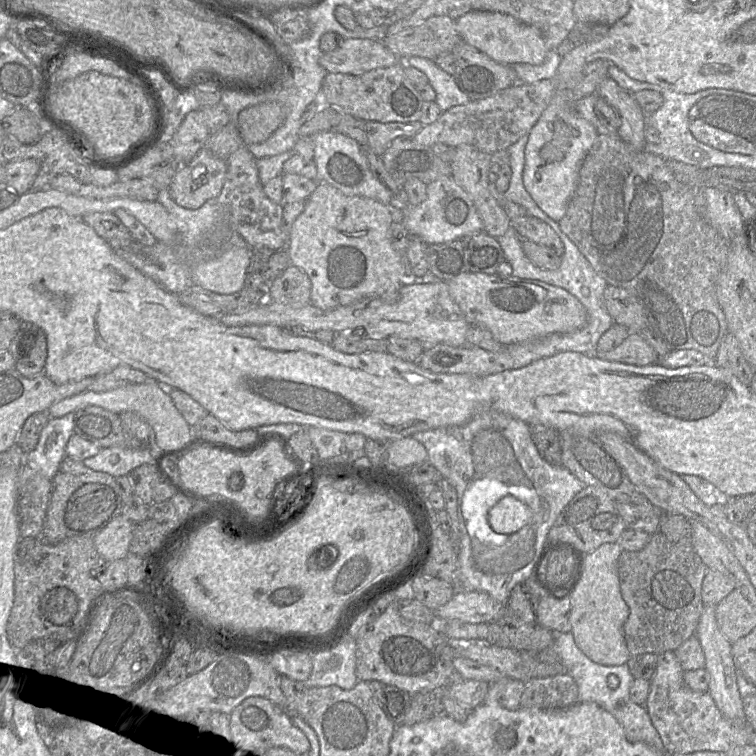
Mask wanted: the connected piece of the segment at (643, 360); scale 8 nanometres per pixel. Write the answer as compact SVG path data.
M630 332L627 338L616 348L595 355L597 358L634 366L655 364L659 356L637 332Z

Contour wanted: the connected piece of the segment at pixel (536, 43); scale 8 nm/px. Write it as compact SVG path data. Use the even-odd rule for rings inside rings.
M470 11L455 20L462 41L473 46L496 62L512 66L518 63L539 65L546 59L549 48L541 32L516 18L491 11Z

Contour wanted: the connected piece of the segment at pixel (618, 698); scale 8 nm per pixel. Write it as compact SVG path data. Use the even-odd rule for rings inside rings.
M551 630L554 641L550 648L559 656L565 673L576 682L579 691L579 702L594 702L612 714L622 726L627 739L631 742L643 742L658 751L665 751L663 742L651 718L642 705L635 704L630 699L630 688L635 680L629 671L628 664L618 666L605 666L593 662L576 645L571 632L562 633ZM615 675L619 679L616 689L609 688L607 678Z

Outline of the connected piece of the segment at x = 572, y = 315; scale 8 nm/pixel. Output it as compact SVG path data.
M467 272L449 280L447 286L468 323L488 330L504 346L554 333L571 333L587 322L586 309L576 297L539 280Z

